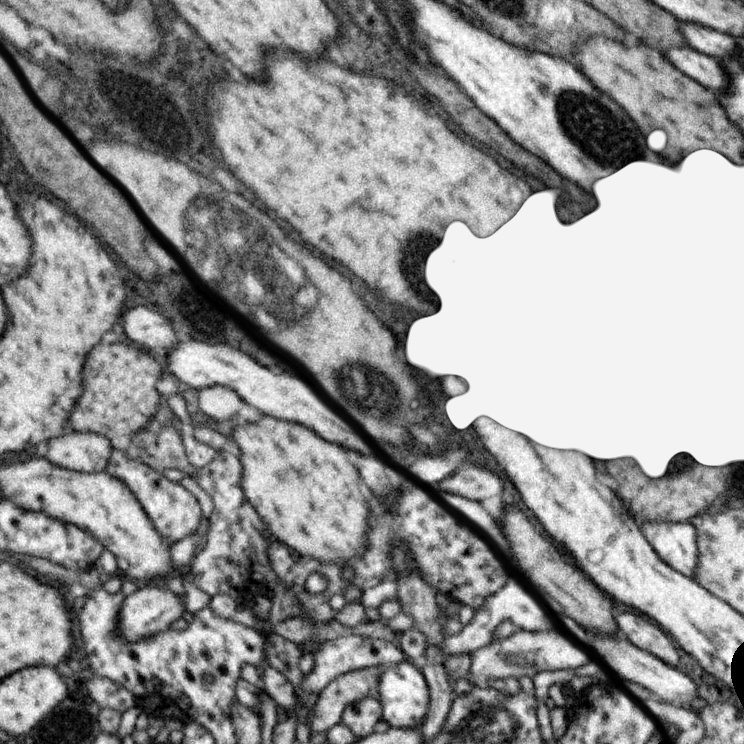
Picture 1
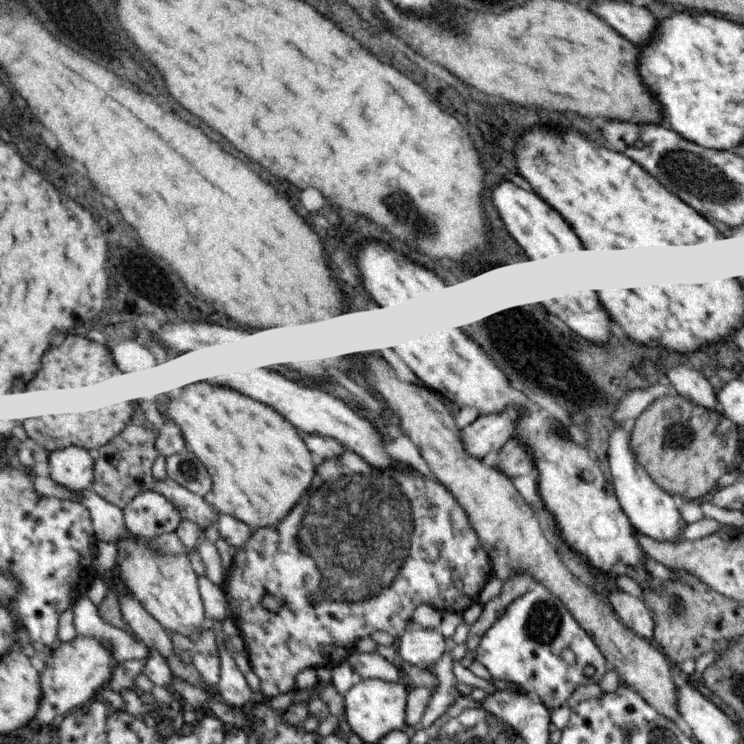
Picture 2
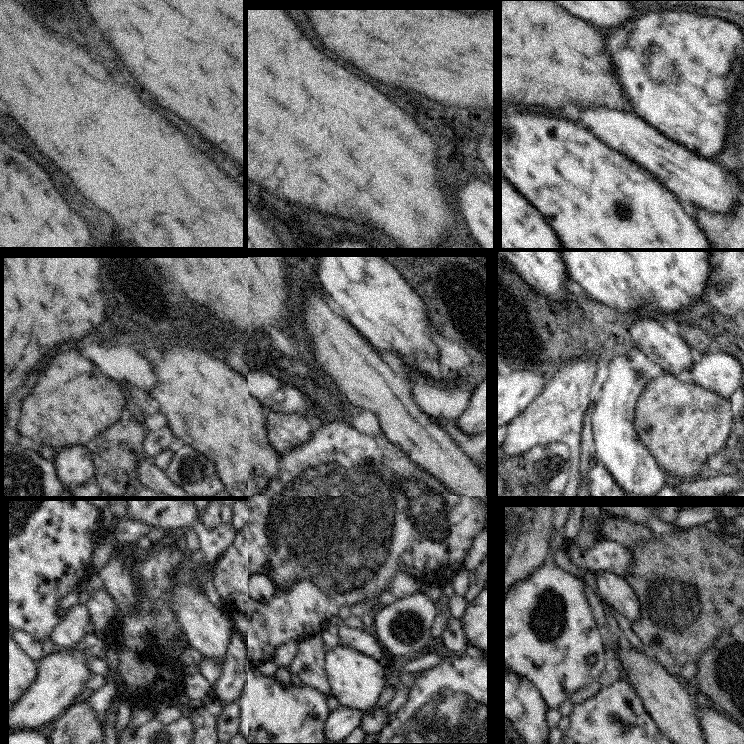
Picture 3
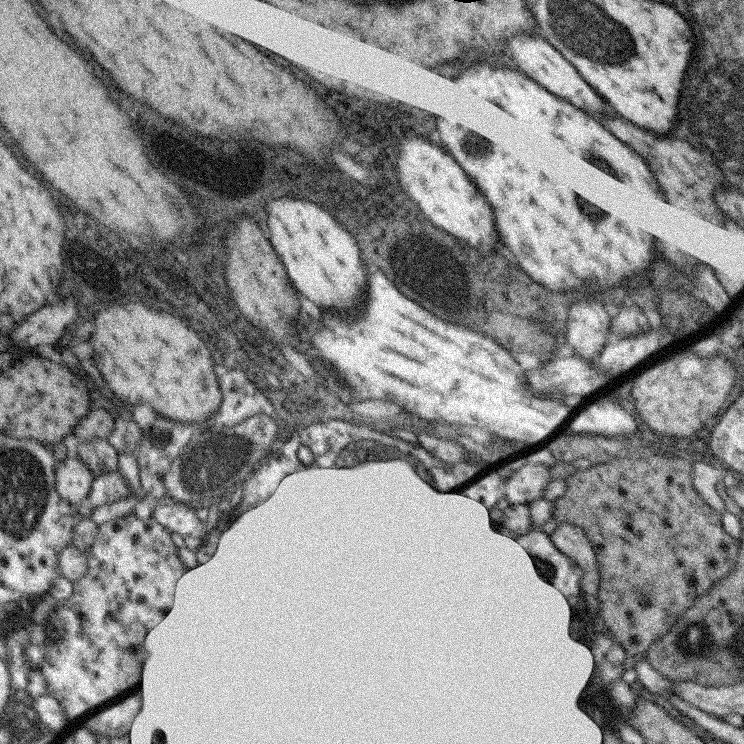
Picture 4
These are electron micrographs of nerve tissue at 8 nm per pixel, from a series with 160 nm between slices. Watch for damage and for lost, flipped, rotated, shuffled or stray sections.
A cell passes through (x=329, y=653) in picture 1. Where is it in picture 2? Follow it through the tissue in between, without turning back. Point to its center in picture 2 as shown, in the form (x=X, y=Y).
(x=367, y=666)

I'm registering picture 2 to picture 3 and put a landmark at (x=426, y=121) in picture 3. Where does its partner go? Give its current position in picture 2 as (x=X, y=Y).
(x=427, y=101)

